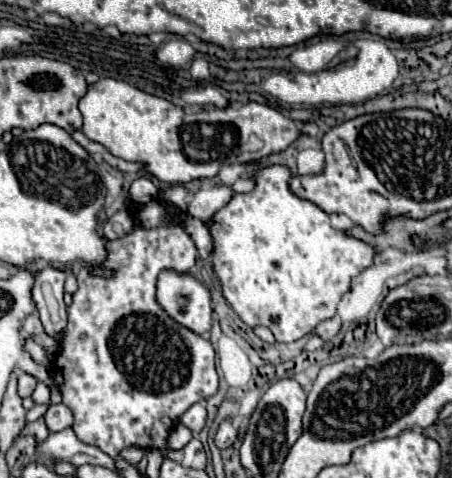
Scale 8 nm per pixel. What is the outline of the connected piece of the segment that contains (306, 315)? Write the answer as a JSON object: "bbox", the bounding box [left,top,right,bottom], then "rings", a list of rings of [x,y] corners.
{"bbox":[208,165,376,343],"rings":[[[286,165],[258,167],[254,173],[254,189],[250,193],[236,193],[208,223],[214,243],[212,265],[224,299],[246,325],[268,327],[280,343],[292,343],[312,333],[318,323],[334,317],[340,299],[350,291],[352,279],[362,269],[372,267],[376,259],[372,245],[334,229],[326,211],[294,195],[290,191],[290,179],[292,171]]]}

